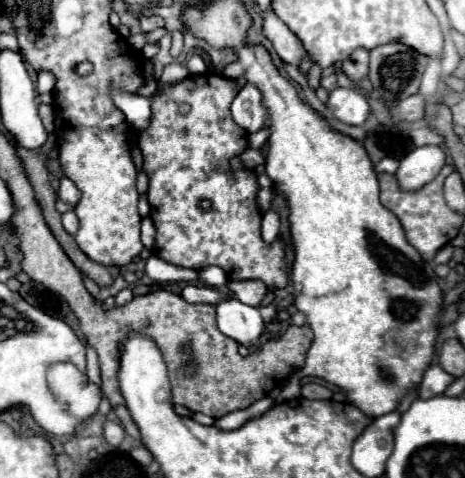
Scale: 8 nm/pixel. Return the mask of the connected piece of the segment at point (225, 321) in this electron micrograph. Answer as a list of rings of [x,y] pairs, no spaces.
[[[229,297],[215,305],[217,327],[223,335],[235,339],[239,345],[253,347],[263,335],[263,319],[257,307],[241,303],[237,297]]]

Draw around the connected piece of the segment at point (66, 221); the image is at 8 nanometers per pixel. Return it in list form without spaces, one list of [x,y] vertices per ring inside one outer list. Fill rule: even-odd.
[[[67,211],[63,213],[63,227],[69,235],[75,235],[77,229],[79,229],[79,221],[77,221],[77,215],[73,211]]]

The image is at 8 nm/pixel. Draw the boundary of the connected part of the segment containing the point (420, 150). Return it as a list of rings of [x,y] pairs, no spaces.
[[[437,145],[415,147],[407,157],[401,159],[395,173],[401,191],[419,191],[423,185],[433,181],[445,165],[445,151]]]

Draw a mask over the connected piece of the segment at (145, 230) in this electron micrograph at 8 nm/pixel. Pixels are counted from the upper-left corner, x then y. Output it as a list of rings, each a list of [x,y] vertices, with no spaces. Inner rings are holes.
[[[149,217],[143,219],[143,225],[141,225],[141,241],[147,249],[153,247],[153,241],[155,241],[155,227],[153,227],[153,221]]]

